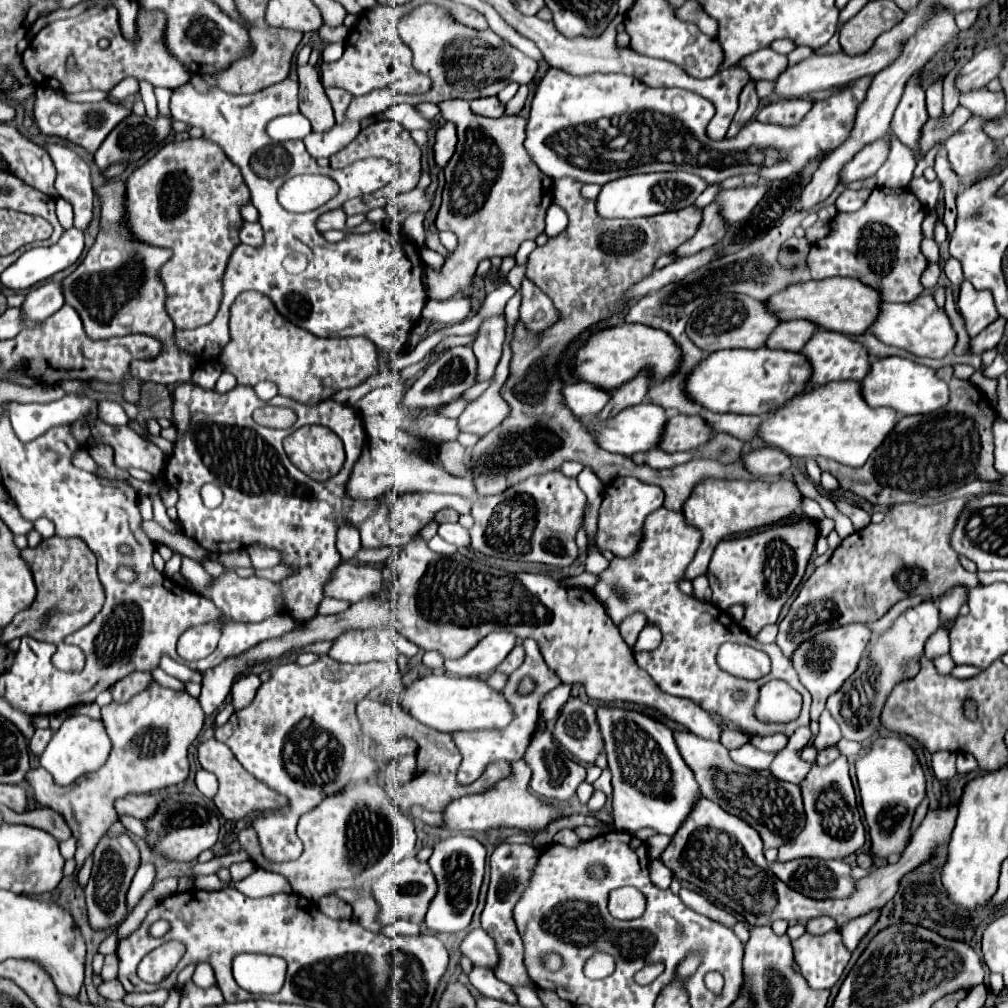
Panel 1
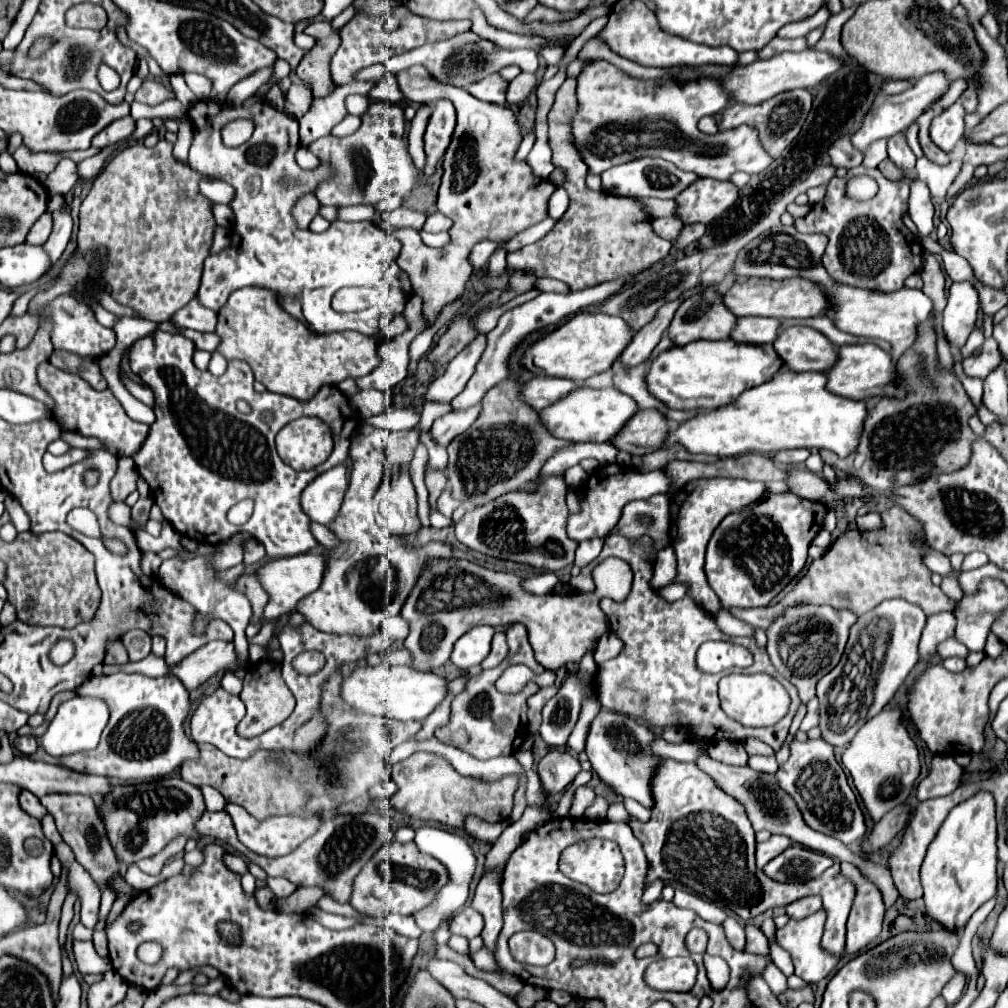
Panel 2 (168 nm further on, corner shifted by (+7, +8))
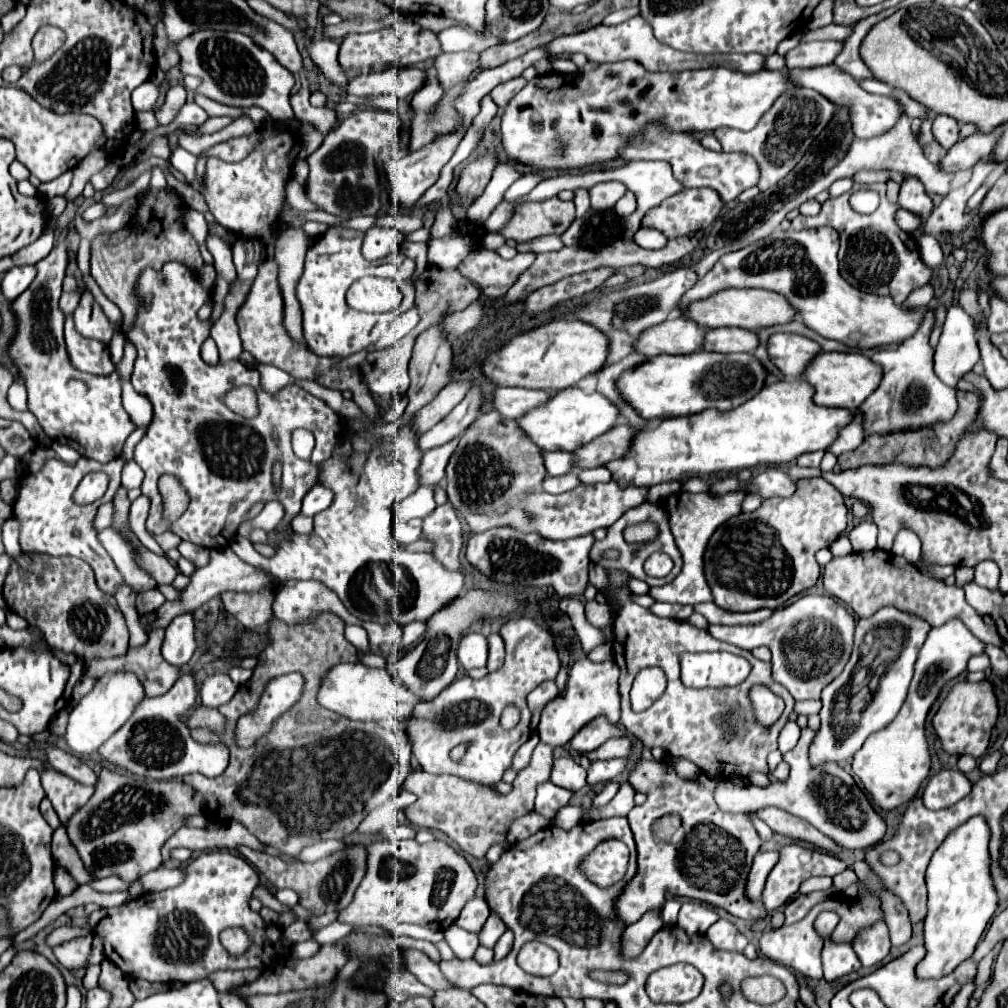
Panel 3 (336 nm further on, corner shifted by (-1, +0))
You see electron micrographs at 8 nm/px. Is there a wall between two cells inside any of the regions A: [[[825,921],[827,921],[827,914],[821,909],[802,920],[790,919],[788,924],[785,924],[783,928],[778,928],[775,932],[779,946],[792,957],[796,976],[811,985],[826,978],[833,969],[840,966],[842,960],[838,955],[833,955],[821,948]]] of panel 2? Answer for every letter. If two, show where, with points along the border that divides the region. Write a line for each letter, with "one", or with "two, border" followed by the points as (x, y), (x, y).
A: one

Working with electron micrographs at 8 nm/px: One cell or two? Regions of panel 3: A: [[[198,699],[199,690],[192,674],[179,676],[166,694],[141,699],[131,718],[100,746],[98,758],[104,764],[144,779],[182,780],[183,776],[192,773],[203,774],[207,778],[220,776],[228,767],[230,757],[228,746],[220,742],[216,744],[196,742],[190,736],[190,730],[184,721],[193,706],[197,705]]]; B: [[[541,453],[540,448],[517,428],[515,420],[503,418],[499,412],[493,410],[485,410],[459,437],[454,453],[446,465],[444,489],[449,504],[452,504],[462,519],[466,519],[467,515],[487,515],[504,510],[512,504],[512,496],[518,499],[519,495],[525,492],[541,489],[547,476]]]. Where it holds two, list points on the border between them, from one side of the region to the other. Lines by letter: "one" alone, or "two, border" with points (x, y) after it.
A: one
B: one

